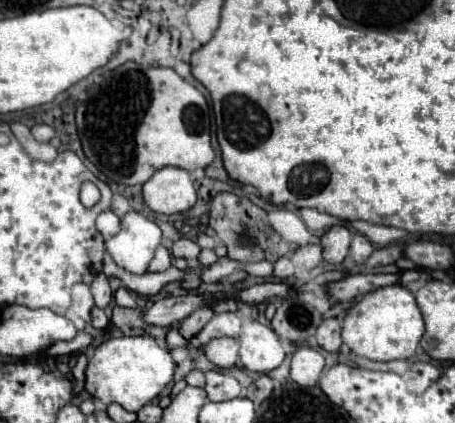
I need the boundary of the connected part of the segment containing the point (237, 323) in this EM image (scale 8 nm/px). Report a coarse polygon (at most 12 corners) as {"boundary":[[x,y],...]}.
{"boundary":[[217,313],[197,335],[193,347],[203,347],[213,337],[239,337],[241,319]]}

